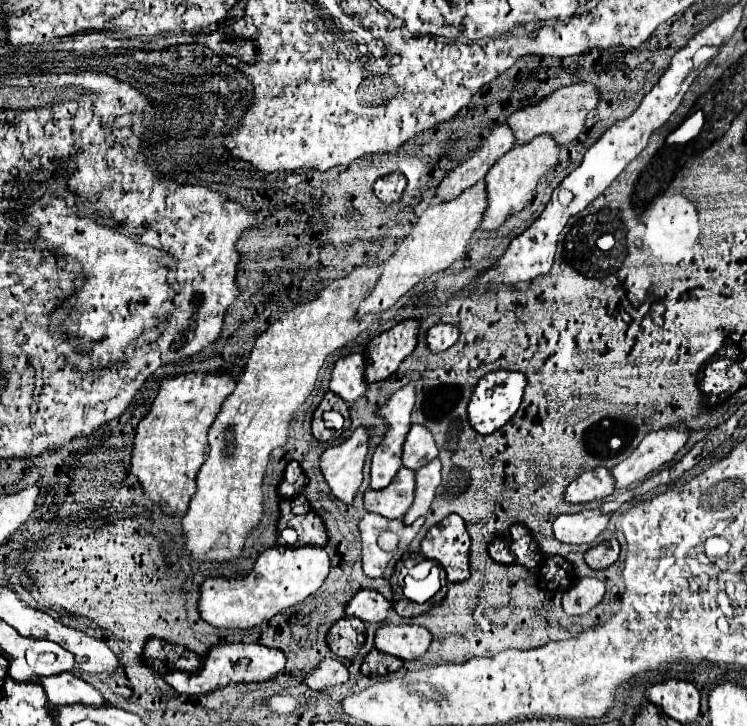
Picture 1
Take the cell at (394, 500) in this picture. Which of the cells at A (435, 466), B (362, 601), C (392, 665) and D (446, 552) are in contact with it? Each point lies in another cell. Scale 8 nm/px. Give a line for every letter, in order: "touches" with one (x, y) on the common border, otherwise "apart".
A: touches (414, 496)
B: apart
C: apart
D: apart

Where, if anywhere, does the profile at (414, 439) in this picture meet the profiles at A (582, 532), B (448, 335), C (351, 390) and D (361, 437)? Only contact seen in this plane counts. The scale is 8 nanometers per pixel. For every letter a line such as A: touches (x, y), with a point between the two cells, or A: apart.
A: apart
B: apart
C: apart
D: apart

